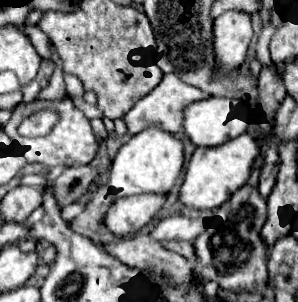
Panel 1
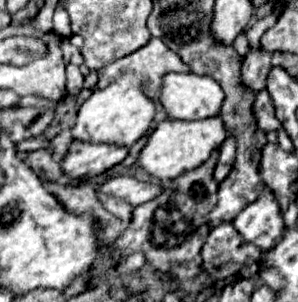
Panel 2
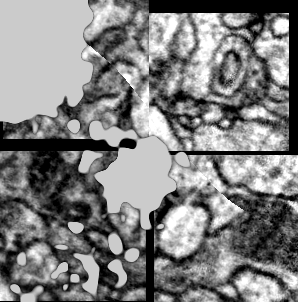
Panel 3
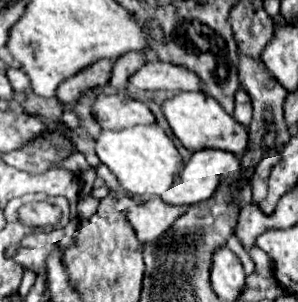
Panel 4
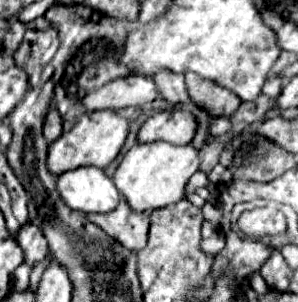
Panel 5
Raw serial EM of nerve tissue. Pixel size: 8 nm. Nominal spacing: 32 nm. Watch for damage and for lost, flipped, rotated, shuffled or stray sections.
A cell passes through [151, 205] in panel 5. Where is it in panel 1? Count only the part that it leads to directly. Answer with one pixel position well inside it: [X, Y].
[149, 161]

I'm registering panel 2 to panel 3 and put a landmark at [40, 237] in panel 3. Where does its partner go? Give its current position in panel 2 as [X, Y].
[235, 223]

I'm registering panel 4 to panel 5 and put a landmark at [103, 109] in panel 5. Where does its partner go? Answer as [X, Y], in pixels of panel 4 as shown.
[192, 93]

